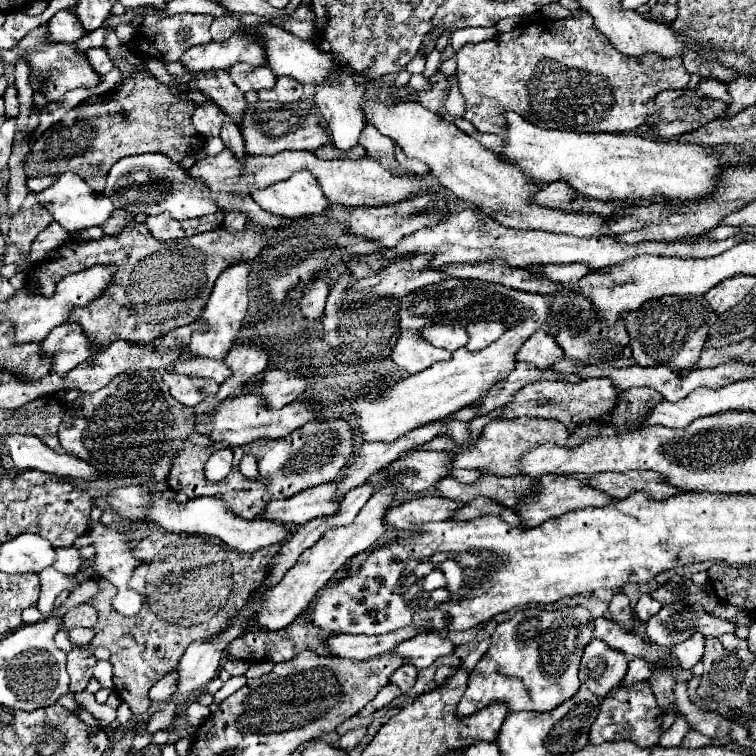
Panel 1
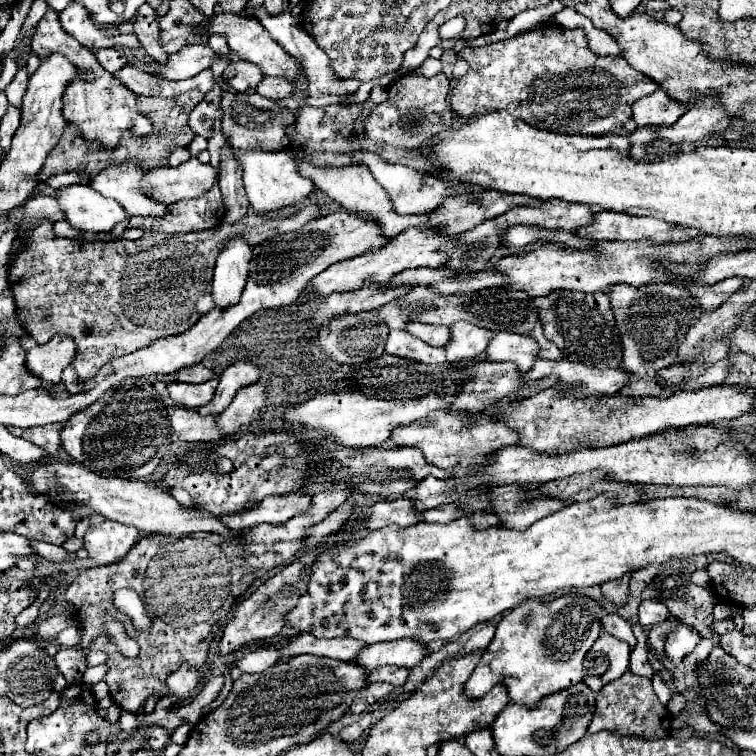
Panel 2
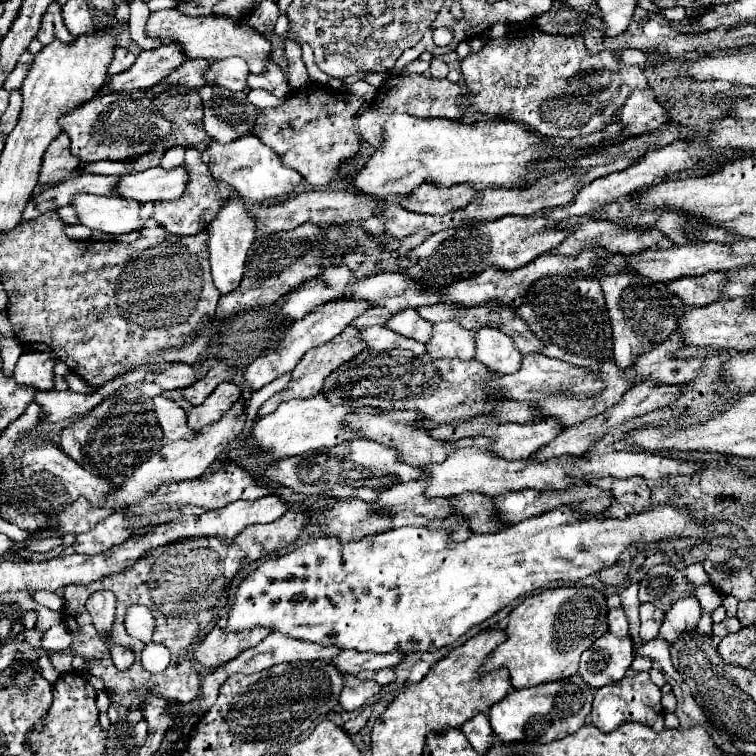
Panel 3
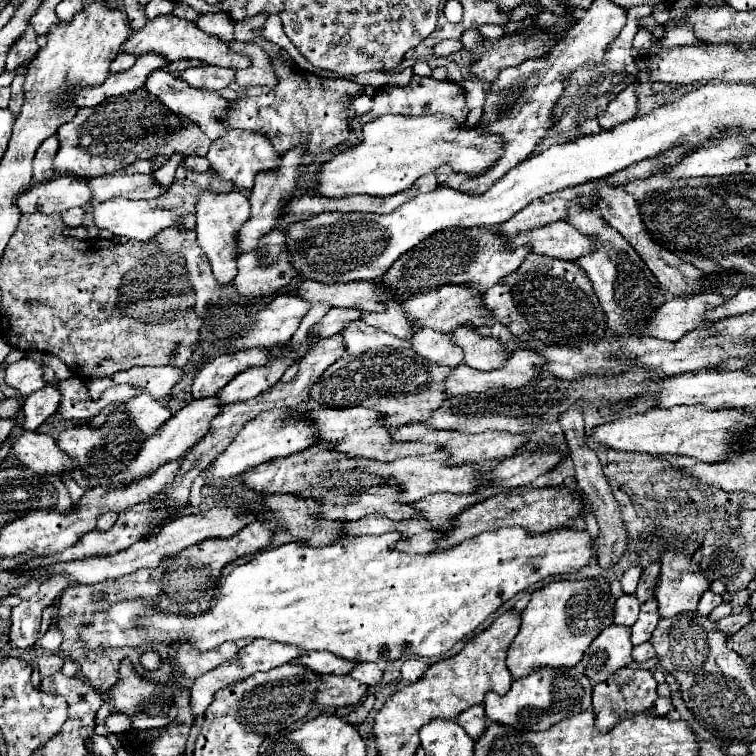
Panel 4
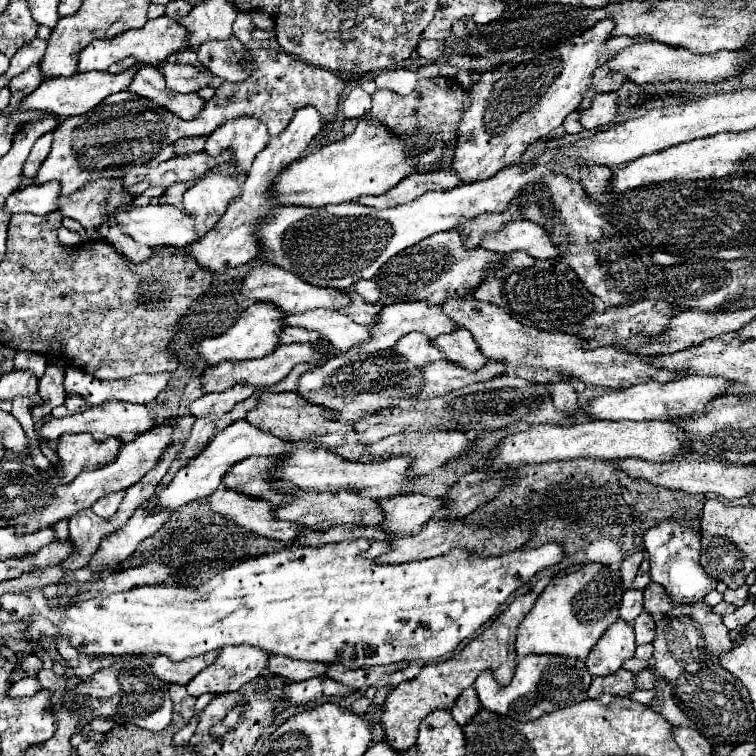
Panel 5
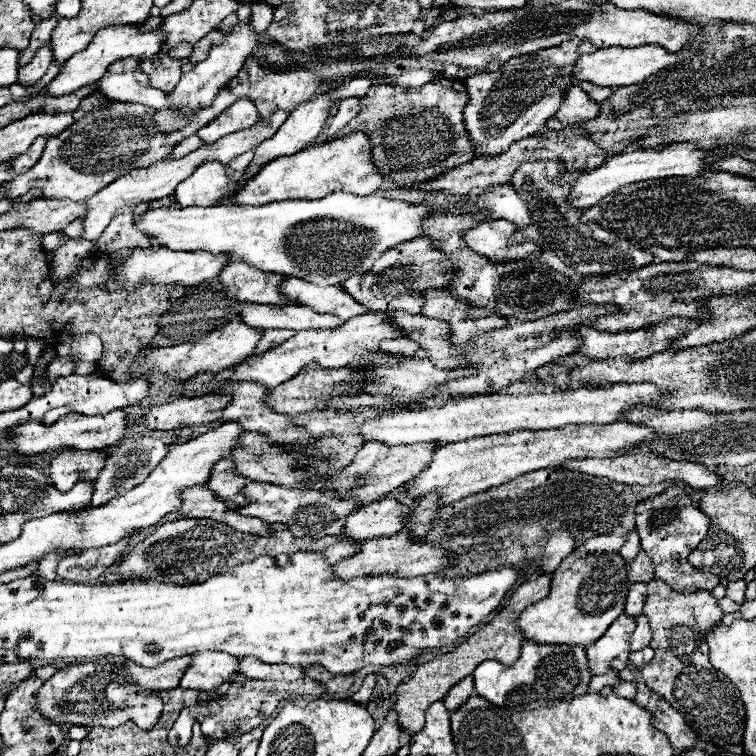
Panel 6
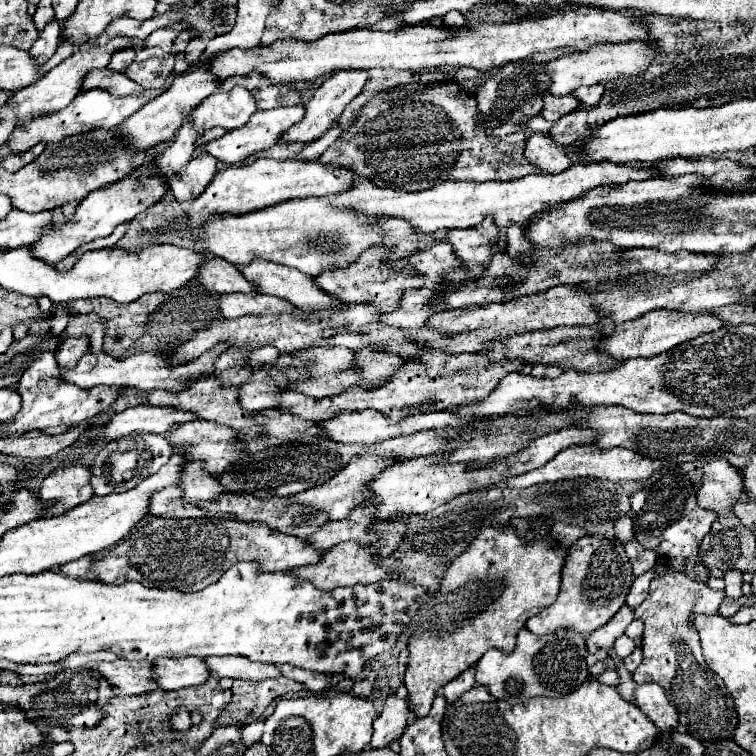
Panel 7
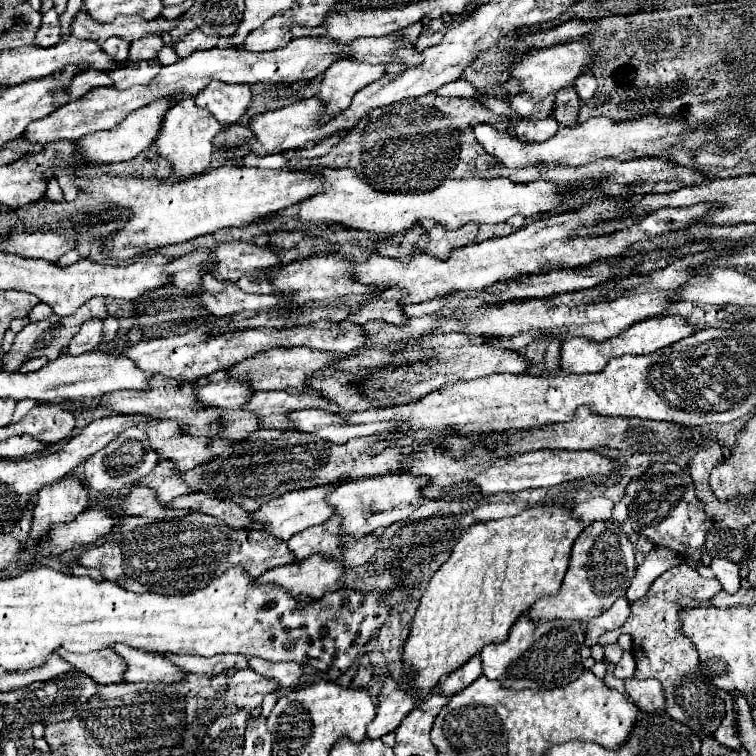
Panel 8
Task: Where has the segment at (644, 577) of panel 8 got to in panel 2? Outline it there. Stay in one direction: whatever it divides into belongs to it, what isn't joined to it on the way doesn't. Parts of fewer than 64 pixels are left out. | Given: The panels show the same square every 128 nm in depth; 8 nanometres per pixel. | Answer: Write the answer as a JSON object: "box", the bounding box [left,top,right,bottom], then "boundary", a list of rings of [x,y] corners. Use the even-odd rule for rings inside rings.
{"box":[600,614,638,648],"boundary":[[[606,614],[606,616],[600,620],[600,624],[602,624],[602,628],[604,628],[608,634],[612,634],[614,638],[618,638],[618,640],[630,644],[630,648],[636,646],[638,640],[636,640],[636,636],[634,636],[634,632],[632,632],[632,626],[630,626],[624,618],[620,618],[618,614]]]}

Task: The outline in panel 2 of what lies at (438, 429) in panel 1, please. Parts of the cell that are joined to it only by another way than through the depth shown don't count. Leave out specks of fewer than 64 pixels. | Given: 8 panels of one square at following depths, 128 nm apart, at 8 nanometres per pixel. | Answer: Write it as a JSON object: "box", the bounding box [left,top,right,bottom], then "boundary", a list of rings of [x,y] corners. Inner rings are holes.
{"box":[66,482,354,712],"boundary":[[[336,482],[330,488],[318,492],[312,496],[312,508],[310,512],[298,514],[294,518],[290,518],[286,524],[274,526],[274,524],[260,524],[256,528],[250,530],[250,536],[258,536],[258,542],[252,544],[232,544],[232,542],[224,542],[224,544],[212,544],[206,538],[192,538],[192,536],[182,536],[182,538],[174,538],[170,540],[170,536],[144,536],[142,540],[138,540],[134,544],[134,548],[130,550],[128,558],[122,560],[122,564],[114,564],[110,568],[90,568],[78,574],[78,578],[70,584],[70,590],[66,592],[70,604],[74,604],[78,616],[76,616],[76,624],[82,630],[82,642],[78,644],[84,652],[88,650],[104,650],[108,654],[108,674],[106,674],[106,684],[110,686],[110,696],[112,700],[128,710],[128,712],[136,712],[144,706],[144,702],[148,700],[148,696],[158,694],[159,696],[168,695],[166,680],[152,680],[150,675],[127,675],[127,674],[172,674],[180,664],[190,662],[194,666],[202,666],[204,660],[208,658],[208,648],[214,640],[218,640],[222,636],[222,630],[226,626],[228,620],[228,612],[230,608],[244,596],[244,592],[260,578],[264,578],[264,574],[276,566],[286,566],[296,552],[302,548],[304,542],[304,532],[306,528],[322,522],[334,508],[338,508],[342,502],[346,502],[346,498],[354,492],[354,486],[344,484],[344,482]],[[118,588],[132,588],[140,594],[142,602],[146,604],[146,614],[152,620],[152,628],[146,632],[138,632],[134,630],[132,624],[128,624],[124,614],[118,614],[118,610],[112,606],[112,594]],[[102,612],[112,614],[116,620],[120,620],[126,628],[126,632],[138,642],[140,646],[140,654],[136,658],[124,658],[108,640],[108,636],[104,634],[104,626],[102,626]]]}

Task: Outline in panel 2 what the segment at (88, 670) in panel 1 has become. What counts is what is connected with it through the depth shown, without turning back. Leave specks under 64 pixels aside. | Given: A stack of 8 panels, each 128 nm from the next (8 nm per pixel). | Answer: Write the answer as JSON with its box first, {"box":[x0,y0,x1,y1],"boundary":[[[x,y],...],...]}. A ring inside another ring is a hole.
{"box":[54,648,88,684],"boundary":[[[60,648],[60,652],[54,656],[58,670],[62,672],[62,676],[66,678],[68,684],[76,684],[82,682],[82,674],[88,668],[86,666],[86,654],[84,650],[78,648]]]}

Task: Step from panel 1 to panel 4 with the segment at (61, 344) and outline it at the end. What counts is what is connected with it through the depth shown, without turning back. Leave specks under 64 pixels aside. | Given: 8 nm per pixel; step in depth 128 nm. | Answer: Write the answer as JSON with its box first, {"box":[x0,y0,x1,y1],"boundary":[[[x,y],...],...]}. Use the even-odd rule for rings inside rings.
{"box":[6,358,46,396],"boundary":[[[22,358],[6,368],[6,384],[16,388],[22,396],[30,396],[32,392],[46,386],[42,378],[42,364],[32,358]]]}

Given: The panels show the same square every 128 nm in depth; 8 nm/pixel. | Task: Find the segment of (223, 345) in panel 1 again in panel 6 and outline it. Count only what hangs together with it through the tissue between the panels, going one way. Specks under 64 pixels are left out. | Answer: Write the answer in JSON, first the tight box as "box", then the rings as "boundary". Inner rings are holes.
{"box":[176,162,230,206],"boundary":[[[206,162],[176,188],[178,206],[216,206],[230,196],[230,178],[224,164]]]}

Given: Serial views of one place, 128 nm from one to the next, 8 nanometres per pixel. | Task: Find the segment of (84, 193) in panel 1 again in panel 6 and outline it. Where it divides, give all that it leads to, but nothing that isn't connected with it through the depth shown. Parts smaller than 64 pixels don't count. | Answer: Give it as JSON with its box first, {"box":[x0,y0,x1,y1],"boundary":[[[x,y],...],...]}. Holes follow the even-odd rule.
{"box":[134,192,434,286],"boundary":[[[334,192],[322,200],[286,200],[254,208],[242,208],[240,204],[232,202],[224,202],[210,208],[158,206],[138,216],[134,220],[134,228],[144,236],[154,238],[158,246],[166,246],[170,250],[206,250],[212,254],[226,252],[232,260],[242,260],[264,272],[278,272],[284,276],[302,278],[316,286],[330,286],[342,284],[350,276],[370,272],[374,260],[378,260],[380,254],[402,242],[410,242],[422,236],[424,220],[430,214],[434,214],[434,208],[424,204],[388,200],[378,194],[354,196],[346,192]]]}

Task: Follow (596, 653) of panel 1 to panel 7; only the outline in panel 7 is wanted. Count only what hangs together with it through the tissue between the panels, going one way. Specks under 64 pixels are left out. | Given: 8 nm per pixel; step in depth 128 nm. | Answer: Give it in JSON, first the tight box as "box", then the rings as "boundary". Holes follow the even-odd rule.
{"box":[586,606,634,654],"boundary":[[[622,606],[618,616],[614,616],[614,620],[610,620],[610,624],[604,624],[602,628],[598,628],[598,632],[592,632],[588,636],[588,642],[586,642],[586,648],[590,654],[594,654],[596,650],[604,648],[604,650],[610,650],[612,644],[616,642],[616,638],[620,638],[628,624],[634,620],[634,612],[630,606]]]}

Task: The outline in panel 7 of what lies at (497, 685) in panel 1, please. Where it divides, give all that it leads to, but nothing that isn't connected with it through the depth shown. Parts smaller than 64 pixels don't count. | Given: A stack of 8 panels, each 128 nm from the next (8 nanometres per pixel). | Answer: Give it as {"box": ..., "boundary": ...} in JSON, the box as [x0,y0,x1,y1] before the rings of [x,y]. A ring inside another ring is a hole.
{"box":[526,536,632,636],"boundary":[[[584,536],[572,544],[572,548],[568,548],[562,568],[562,586],[556,602],[530,618],[526,628],[540,636],[558,630],[576,630],[582,636],[590,636],[594,630],[602,628],[602,624],[610,622],[612,616],[624,606],[632,582],[632,566],[624,546],[618,544],[618,540]]]}

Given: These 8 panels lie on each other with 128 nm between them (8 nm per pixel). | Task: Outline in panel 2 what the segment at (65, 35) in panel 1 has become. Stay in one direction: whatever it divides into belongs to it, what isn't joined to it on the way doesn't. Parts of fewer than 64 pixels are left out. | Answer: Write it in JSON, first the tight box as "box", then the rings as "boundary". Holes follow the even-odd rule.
{"box":[60,2,141,50],"boundary":[[[70,2],[60,14],[60,24],[62,28],[74,36],[82,46],[90,48],[90,50],[98,50],[98,48],[140,48],[141,45],[134,33],[119,34],[115,37],[106,36],[104,30],[100,30],[92,20],[90,14],[86,14],[86,8],[82,8],[82,4],[78,2]]]}

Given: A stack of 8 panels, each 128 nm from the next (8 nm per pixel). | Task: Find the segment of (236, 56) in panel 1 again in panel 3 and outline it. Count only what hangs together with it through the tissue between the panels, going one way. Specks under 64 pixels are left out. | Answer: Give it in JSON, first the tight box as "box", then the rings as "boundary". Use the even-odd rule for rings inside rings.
{"box":[100,44,188,94],"boundary":[[[164,44],[156,50],[142,52],[128,70],[112,76],[110,82],[100,92],[106,94],[116,90],[152,88],[160,84],[174,68],[182,66],[186,60],[188,56],[180,44]]]}

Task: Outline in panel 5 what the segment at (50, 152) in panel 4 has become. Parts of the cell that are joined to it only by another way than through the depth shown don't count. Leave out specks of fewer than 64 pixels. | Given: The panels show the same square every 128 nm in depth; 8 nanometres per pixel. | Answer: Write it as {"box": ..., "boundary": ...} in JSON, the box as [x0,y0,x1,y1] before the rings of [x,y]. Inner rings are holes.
{"box":[24,132,52,178],"boundary":[[[50,132],[44,134],[44,136],[40,136],[40,138],[36,140],[36,144],[34,144],[34,148],[32,148],[32,152],[30,152],[28,160],[26,160],[24,176],[28,176],[28,178],[34,178],[34,176],[36,176],[40,164],[46,160],[46,156],[48,156],[48,152],[50,152],[50,146],[52,146],[52,134],[50,134]]]}

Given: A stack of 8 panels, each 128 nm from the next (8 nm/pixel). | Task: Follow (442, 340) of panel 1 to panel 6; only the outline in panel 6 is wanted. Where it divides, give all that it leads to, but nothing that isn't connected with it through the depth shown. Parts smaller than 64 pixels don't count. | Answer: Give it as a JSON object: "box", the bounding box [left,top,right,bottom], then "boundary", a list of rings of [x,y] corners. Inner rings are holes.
{"box":[282,276,368,320],"boundary":[[[286,276],[286,284],[282,284],[282,294],[290,296],[298,304],[310,306],[316,312],[330,312],[340,316],[342,320],[350,320],[358,314],[366,314],[368,310],[358,304],[342,286],[316,286],[306,280],[294,280]]]}

